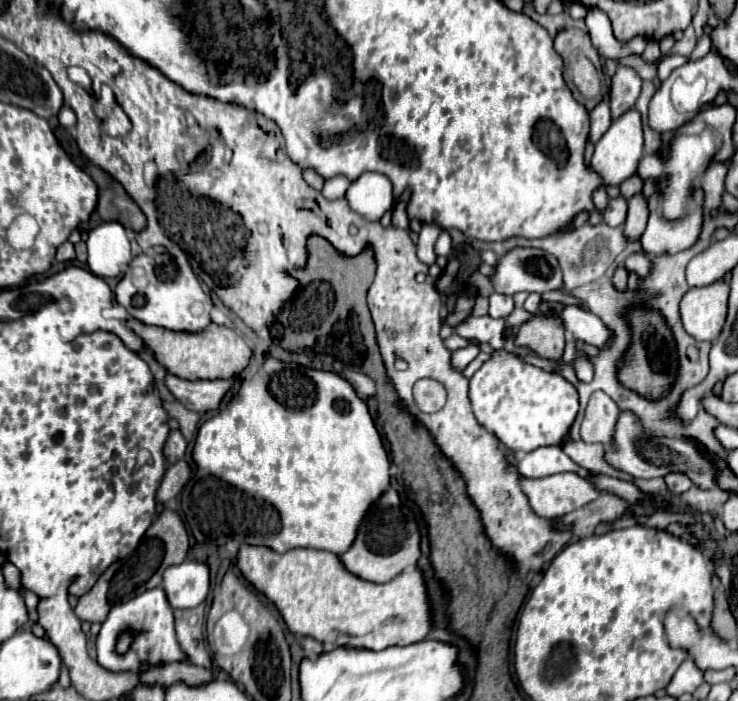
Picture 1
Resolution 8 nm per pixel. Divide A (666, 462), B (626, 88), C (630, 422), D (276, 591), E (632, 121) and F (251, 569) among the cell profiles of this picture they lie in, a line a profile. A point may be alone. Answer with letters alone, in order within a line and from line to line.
A C
B
D F
E

